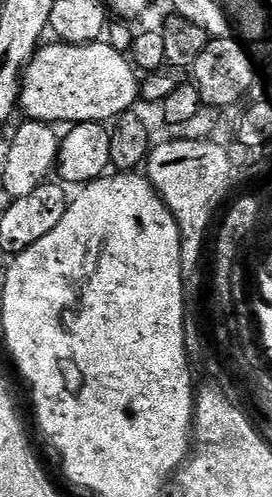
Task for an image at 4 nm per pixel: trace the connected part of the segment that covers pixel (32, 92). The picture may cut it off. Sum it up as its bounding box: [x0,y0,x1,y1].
[18,42,141,126]

